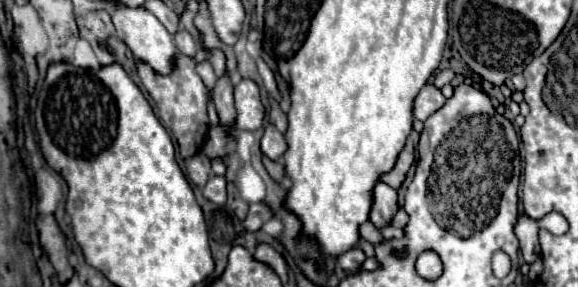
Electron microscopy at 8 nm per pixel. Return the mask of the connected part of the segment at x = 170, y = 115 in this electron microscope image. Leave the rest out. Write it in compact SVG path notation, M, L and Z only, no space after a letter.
M175 53L173 71L169 75L155 73L143 61L137 63L139 79L145 85L145 89L149 91L149 95L153 97L153 101L159 105L159 117L161 117L163 125L169 127L169 131L177 139L181 157L195 155L203 147L203 143L207 139L207 131L209 131L209 123L207 123L209 121L207 119L207 89L201 81L199 73L195 71L195 67L197 67L195 59L191 59L183 53Z

